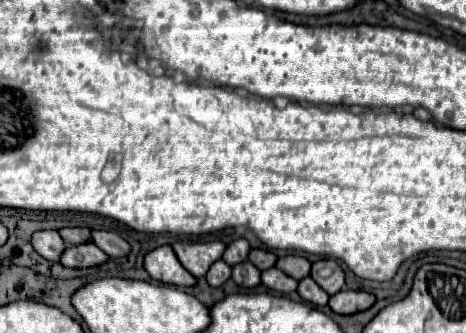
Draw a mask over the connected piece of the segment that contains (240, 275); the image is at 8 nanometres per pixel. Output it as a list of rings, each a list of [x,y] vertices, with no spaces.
[[[245,260],[245,262],[239,262],[233,266],[231,278],[235,280],[235,284],[239,284],[243,288],[253,288],[259,284],[259,270],[249,260]]]

